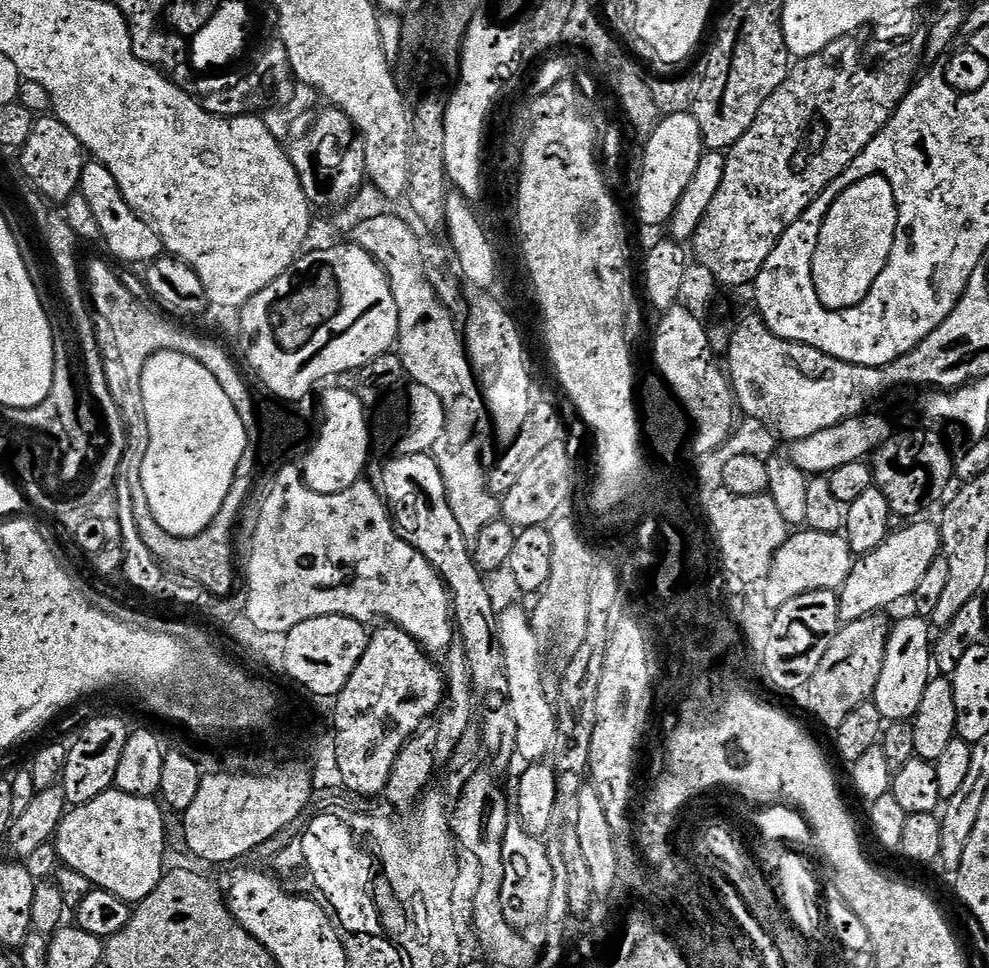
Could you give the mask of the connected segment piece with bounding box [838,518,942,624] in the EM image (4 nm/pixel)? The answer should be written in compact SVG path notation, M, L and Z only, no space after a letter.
M913 519L900 529L889 531L877 548L861 555L853 563L846 582L838 590L840 619L844 624L883 613L888 610L884 608L906 599L907 596L909 599L915 593L930 562L934 562L942 552L939 527L924 519Z

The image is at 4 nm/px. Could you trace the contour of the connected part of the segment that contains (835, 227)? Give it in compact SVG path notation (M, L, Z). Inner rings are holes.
M884 176L862 178L835 199L819 231L811 262L815 293L826 309L841 312L861 304L889 261L897 234L897 200Z

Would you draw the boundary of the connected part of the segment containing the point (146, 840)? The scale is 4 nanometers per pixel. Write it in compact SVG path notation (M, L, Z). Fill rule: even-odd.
M119 790L69 807L54 837L63 867L78 870L93 886L122 898L129 906L139 904L158 886L166 871L164 816L159 807L155 799Z

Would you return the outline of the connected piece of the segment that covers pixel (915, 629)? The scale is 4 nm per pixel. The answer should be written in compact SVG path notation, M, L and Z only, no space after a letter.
M912 614L909 620L900 620L897 624L895 621L891 625L882 662L882 674L878 674L874 697L874 702L885 721L911 721L922 702L922 694L926 694L930 673L934 668L934 652L930 647L930 636L928 640L928 628L930 629L929 621L916 614Z

